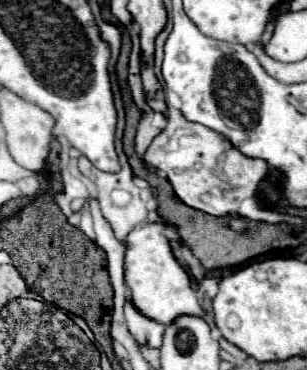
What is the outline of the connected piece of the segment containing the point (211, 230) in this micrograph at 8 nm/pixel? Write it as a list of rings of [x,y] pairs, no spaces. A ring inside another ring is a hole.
[[[119,57],[119,61],[117,61],[117,79],[119,79],[119,85],[123,89],[123,101],[125,101],[125,113],[127,113],[127,127],[125,127],[125,135],[123,135],[125,153],[129,157],[131,167],[133,167],[133,173],[137,177],[147,179],[153,187],[159,189],[159,195],[157,195],[159,215],[179,231],[179,235],[189,245],[193,255],[201,261],[201,265],[205,269],[235,267],[235,265],[243,265],[245,261],[249,261],[257,255],[263,255],[271,249],[281,249],[281,245],[285,247],[285,225],[265,225],[265,223],[261,223],[261,227],[259,225],[249,227],[245,233],[239,235],[229,227],[229,217],[225,217],[225,219],[223,217],[209,217],[207,213],[201,213],[197,209],[189,209],[189,205],[181,205],[181,201],[177,201],[177,197],[173,197],[173,189],[169,189],[169,181],[165,181],[165,177],[145,169],[145,163],[135,153],[135,131],[137,131],[137,125],[139,125],[139,119],[141,119],[141,111],[133,105],[133,99],[131,99],[131,91],[129,91],[129,85],[127,85],[127,65],[129,65],[129,57]]]

